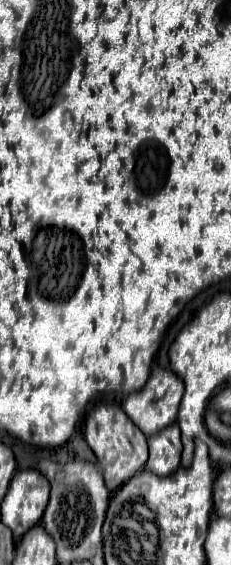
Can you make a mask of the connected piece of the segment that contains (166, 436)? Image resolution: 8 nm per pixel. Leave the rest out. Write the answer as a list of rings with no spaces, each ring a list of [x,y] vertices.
[[[176,423],[152,435],[148,439],[148,447],[150,447],[150,459],[146,463],[146,469],[150,473],[166,477],[180,467],[182,443],[180,443],[180,433]]]

